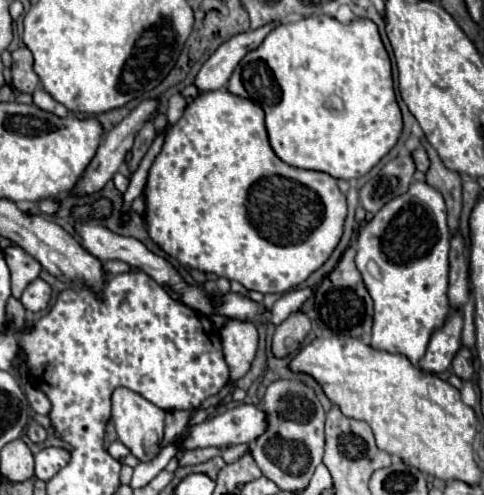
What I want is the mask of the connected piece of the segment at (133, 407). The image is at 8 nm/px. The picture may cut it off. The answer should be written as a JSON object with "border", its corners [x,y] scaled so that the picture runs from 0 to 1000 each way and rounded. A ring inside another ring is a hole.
{"border":[[[242,782],[229,802],[229,851],[242,867],[246,887],[271,907],[271,915],[287,927],[312,927],[333,911],[333,887],[337,887],[337,846],[341,830],[320,822],[312,810],[291,802],[287,794],[262,786],[262,782]]]}

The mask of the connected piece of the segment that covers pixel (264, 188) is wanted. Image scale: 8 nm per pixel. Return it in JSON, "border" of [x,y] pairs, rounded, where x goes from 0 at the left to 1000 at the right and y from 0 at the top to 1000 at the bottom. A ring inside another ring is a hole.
{"border":[[[469,180],[415,188],[345,265],[341,293],[308,345],[300,402],[308,475],[341,511],[386,543],[444,552],[477,568],[486,564],[506,584],[539,592],[601,588],[655,547],[696,499],[717,434],[713,394],[700,386],[696,362],[676,349],[614,341],[576,325],[556,293],[543,220],[523,204],[469,188]]]}

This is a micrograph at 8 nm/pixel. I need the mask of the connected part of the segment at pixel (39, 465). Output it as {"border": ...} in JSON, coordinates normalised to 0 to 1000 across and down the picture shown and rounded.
{"border":[[[93,903],[72,919],[72,956],[118,956],[143,931],[143,911],[126,903]]]}

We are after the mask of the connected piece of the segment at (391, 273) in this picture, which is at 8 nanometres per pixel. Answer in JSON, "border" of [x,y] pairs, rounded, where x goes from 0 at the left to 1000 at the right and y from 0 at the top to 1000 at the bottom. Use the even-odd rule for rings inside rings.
{"border":[[[853,366],[841,390],[808,402],[738,475],[738,543],[750,556],[762,596],[775,608],[771,685],[767,697],[787,709],[829,713],[849,733],[862,733],[882,709],[890,673],[915,657],[915,640],[932,628],[924,608],[928,584],[928,459],[915,394],[878,366]]]}

